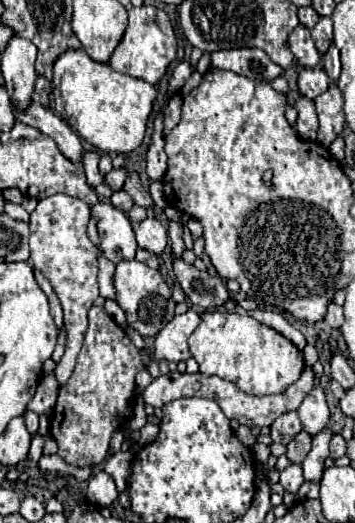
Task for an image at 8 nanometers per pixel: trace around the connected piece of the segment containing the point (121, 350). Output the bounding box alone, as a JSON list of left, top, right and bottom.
[49,307,151,467]

